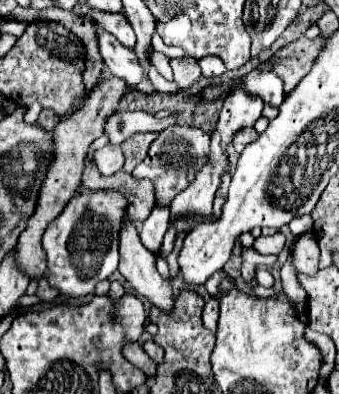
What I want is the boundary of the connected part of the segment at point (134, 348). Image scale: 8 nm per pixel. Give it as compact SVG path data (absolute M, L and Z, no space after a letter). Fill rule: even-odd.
M140 342L124 344L122 354L124 354L124 358L126 358L128 362L132 362L134 366L138 366L138 368L148 376L148 378L154 374L156 364L146 356L146 352L144 352L144 348L142 348L142 344L140 344Z

